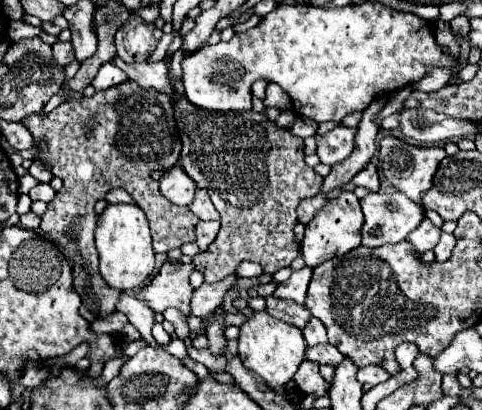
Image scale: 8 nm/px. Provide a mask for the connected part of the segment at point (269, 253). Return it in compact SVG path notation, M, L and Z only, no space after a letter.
M115 55L111 63L141 87L159 89L175 101L175 121L183 141L183 169L197 187L209 193L215 209L221 213L221 231L217 239L207 253L193 257L193 265L203 273L205 281L215 283L235 273L241 261L261 263L265 273L271 275L289 267L299 249L293 235L293 227L297 225L295 209L301 199L317 195L323 185L323 177L303 161L303 139L291 135L289 129L277 127L265 113L253 109L219 113L199 109L187 99L177 99L167 81L165 61L129 65Z

